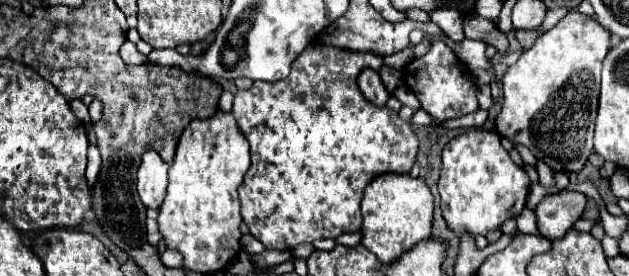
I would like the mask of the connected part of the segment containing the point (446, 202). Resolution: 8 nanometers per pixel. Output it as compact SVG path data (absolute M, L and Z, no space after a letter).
M466 131L454 137L442 151L442 173L438 179L442 215L458 237L464 233L472 237L486 235L498 229L506 219L518 217L526 207L528 185L530 179L526 171L510 159L496 131Z

